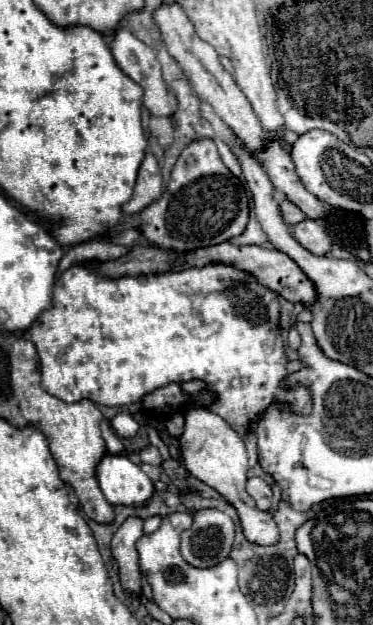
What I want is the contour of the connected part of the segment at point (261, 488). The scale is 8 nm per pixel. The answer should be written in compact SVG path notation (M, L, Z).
M259 477L249 479L247 481L247 493L255 499L255 503L261 511L271 509L271 487L263 479L259 479Z

